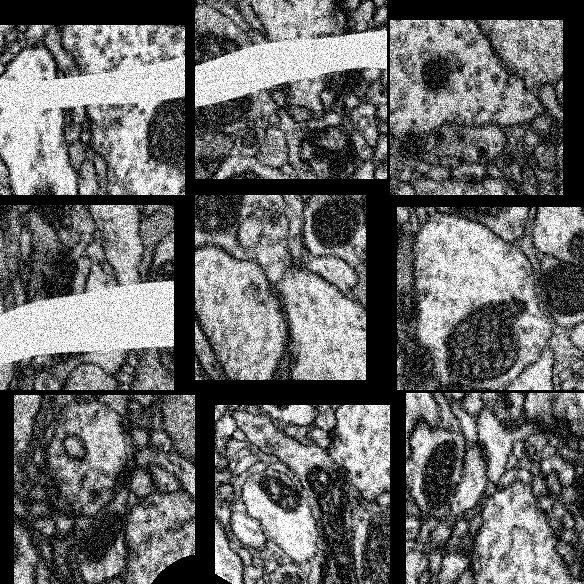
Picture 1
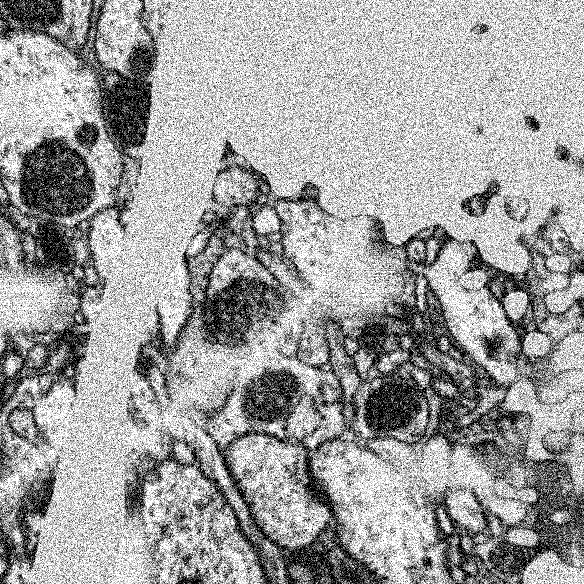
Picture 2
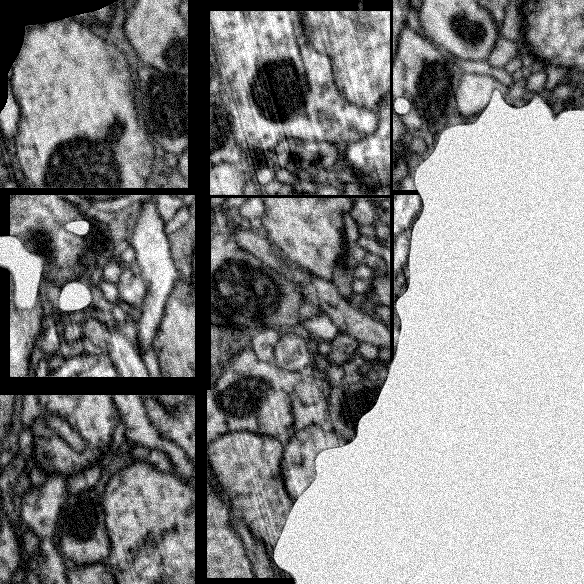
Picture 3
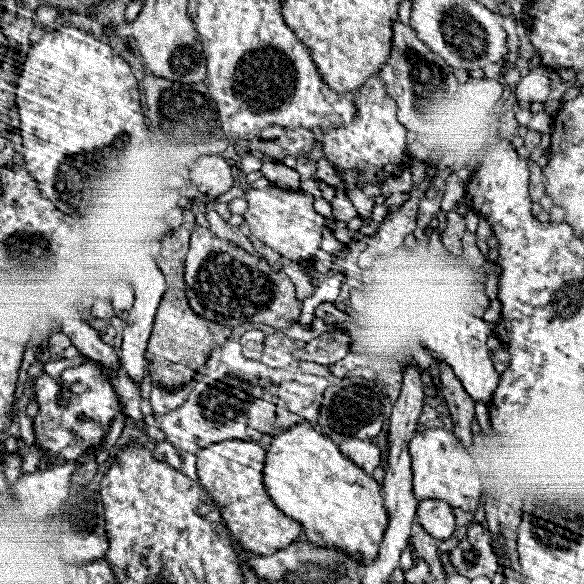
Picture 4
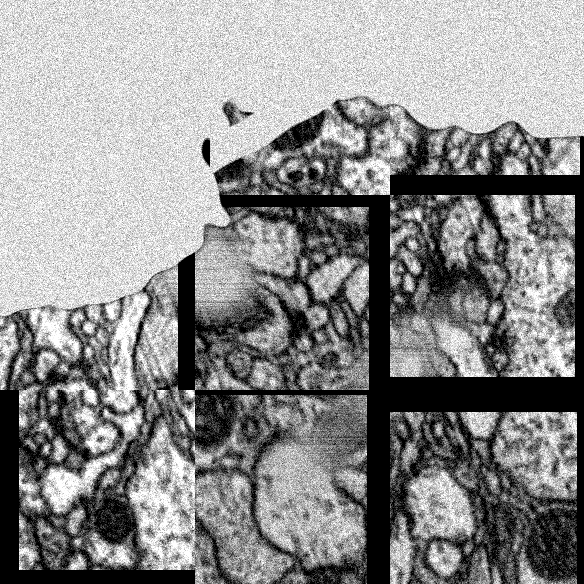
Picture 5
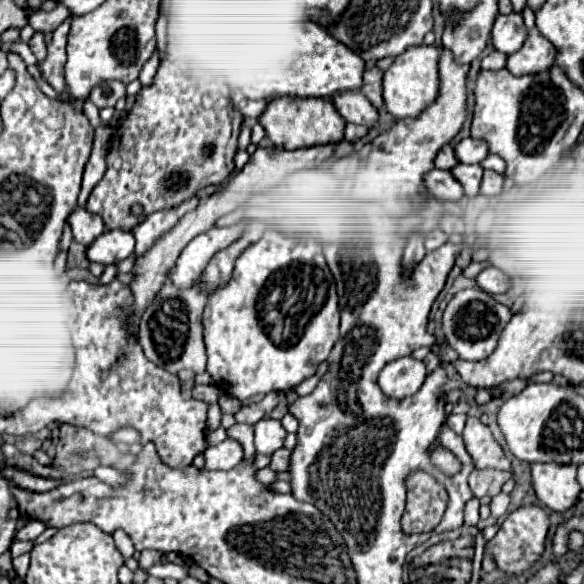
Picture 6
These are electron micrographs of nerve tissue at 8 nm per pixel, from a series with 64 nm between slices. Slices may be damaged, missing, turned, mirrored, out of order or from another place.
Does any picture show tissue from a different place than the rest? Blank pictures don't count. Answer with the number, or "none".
6

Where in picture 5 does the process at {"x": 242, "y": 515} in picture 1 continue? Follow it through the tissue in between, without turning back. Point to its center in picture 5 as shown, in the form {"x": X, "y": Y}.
{"x": 442, "y": 557}

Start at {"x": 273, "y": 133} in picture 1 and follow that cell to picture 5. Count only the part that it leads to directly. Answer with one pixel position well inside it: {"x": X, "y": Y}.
{"x": 268, "y": 377}

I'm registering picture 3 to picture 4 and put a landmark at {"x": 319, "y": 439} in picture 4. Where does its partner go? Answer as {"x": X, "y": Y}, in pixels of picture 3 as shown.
{"x": 330, "y": 432}

